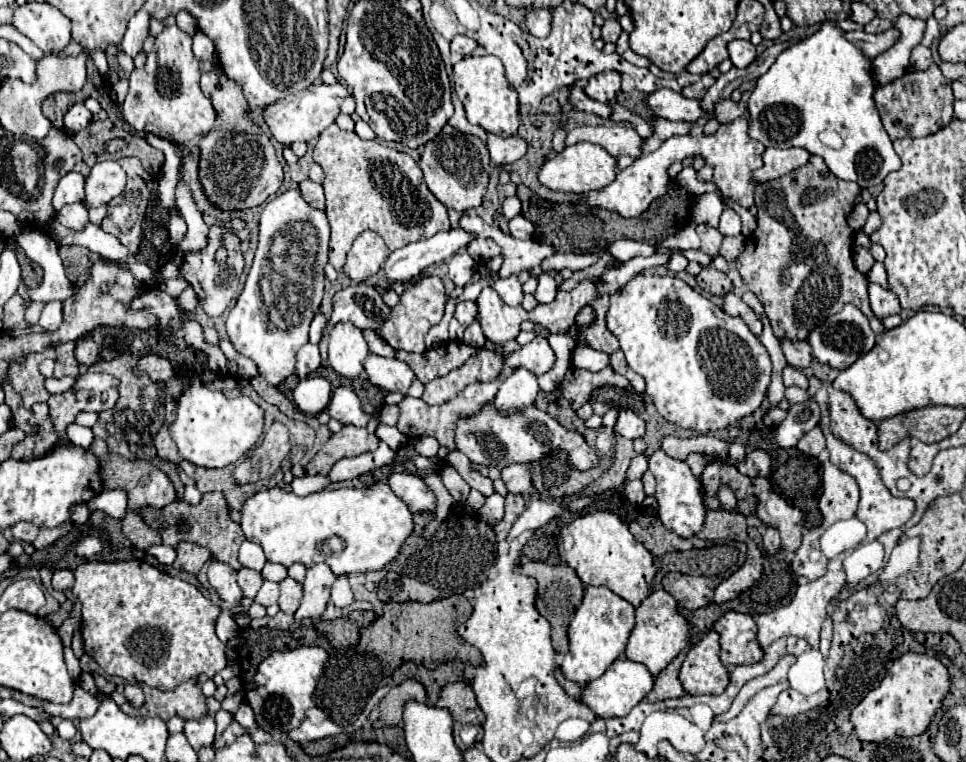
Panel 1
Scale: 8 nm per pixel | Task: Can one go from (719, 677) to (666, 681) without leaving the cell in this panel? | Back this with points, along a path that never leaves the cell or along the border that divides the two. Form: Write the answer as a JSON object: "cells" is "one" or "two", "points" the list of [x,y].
{"cells":"two","points":[[686,651],[686,658],[683,662],[683,665],[681,666],[679,676],[681,684],[683,685],[683,688],[685,689],[686,693]]}

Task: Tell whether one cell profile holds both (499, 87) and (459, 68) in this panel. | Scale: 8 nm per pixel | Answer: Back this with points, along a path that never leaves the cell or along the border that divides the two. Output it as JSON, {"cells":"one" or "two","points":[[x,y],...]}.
{"cells":"one","points":[[489,90]]}

